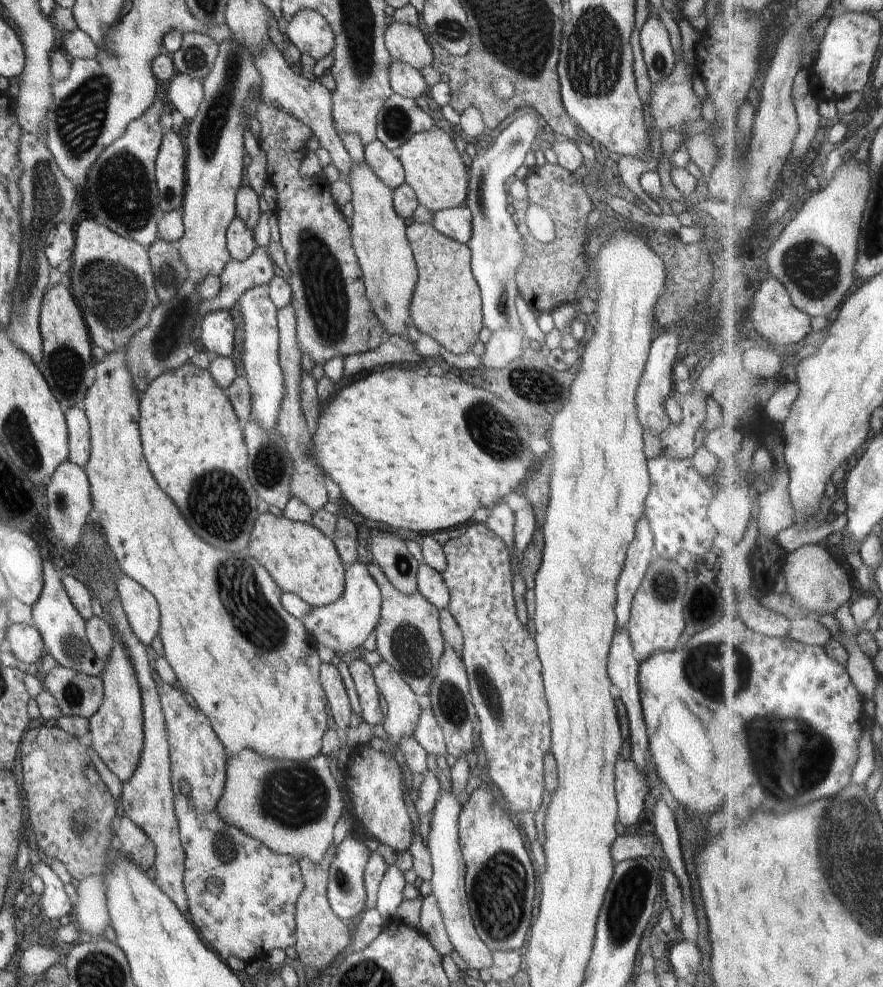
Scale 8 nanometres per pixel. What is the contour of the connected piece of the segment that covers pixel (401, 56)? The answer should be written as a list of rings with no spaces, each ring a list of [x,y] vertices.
[[[390,20],[384,38],[394,61],[409,64],[419,71],[433,63],[433,50],[418,27]]]

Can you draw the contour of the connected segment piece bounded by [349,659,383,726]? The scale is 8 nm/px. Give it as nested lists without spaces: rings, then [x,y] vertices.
[[[357,659],[350,662],[349,671],[352,675],[357,695],[359,696],[361,716],[364,722],[372,726],[381,726],[383,714],[380,709],[379,690],[373,677],[372,667],[364,659]]]

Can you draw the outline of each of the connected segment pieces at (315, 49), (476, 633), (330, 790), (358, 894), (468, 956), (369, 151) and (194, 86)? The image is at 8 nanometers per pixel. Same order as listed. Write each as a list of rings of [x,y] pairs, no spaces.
[[[314,9],[298,11],[288,24],[286,36],[302,55],[310,55],[316,62],[328,56],[335,47],[331,26]]]
[[[475,521],[467,525],[466,532],[464,532],[464,534],[459,538],[448,539],[448,542],[445,542],[442,545],[442,548],[447,560],[447,567],[442,573],[442,576],[451,596],[449,607],[447,609],[456,619],[456,622],[461,628],[461,633],[463,634],[463,649],[460,655],[461,659],[464,661],[464,666],[466,667],[471,701],[478,718],[476,720],[479,725],[478,730],[480,734],[480,737],[478,737],[478,743],[482,745],[486,757],[486,765],[482,769],[482,772],[489,781],[489,784],[495,786],[495,792],[504,796],[506,802],[508,802],[508,808],[512,812],[518,812],[518,817],[521,817],[524,812],[532,812],[535,814],[536,810],[540,808],[540,804],[542,804],[542,794],[544,794],[545,790],[545,768],[543,767],[545,761],[544,757],[551,752],[552,746],[549,706],[546,704],[546,698],[544,698],[541,662],[537,655],[537,644],[535,643],[535,638],[528,634],[528,630],[526,630],[526,627],[522,622],[520,622],[520,619],[516,614],[512,586],[513,568],[511,566],[511,556],[507,550],[507,546],[504,544],[504,541],[496,533],[493,533],[484,523],[478,523]]]
[[[244,749],[238,754],[233,755],[232,753],[226,754],[227,763],[225,764],[225,785],[223,786],[223,791],[221,792],[221,797],[217,802],[217,813],[218,816],[227,824],[234,825],[238,827],[241,831],[244,831],[247,835],[250,835],[253,839],[259,840],[263,845],[265,844],[272,852],[288,855],[295,858],[306,857],[313,863],[320,863],[325,855],[328,847],[333,844],[333,832],[336,822],[340,818],[340,815],[345,808],[343,803],[343,796],[340,784],[336,783],[334,777],[330,773],[330,768],[328,767],[328,757],[324,756],[322,753],[312,757],[304,762],[295,762],[284,759],[273,759],[270,757],[265,757],[255,750]]]
[[[348,831],[341,844],[337,847],[335,857],[329,864],[329,880],[327,882],[327,899],[330,908],[345,922],[354,924],[366,909],[367,894],[363,879],[365,866],[370,858],[371,850],[362,840],[356,840]]]
[[[441,787],[433,808],[431,829],[428,840],[426,840],[426,845],[431,854],[431,867],[433,868],[433,875],[430,879],[431,893],[436,897],[455,955],[462,957],[469,968],[474,970],[490,969],[494,965],[491,950],[480,940],[476,932],[465,891],[465,862],[459,847],[458,826],[461,805],[452,787],[450,790]]]
[[[374,139],[374,142],[365,146],[364,152],[365,163],[390,190],[405,182],[405,172],[400,160],[392,155],[391,150],[388,150],[382,141]]]
[[[177,73],[168,86],[168,100],[176,110],[179,121],[192,120],[199,111],[203,99],[203,86],[199,80]]]

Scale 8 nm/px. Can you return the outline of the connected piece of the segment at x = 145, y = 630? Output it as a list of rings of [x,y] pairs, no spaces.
[[[122,575],[116,583],[118,598],[132,632],[148,646],[159,634],[160,611],[156,598],[128,575]]]

